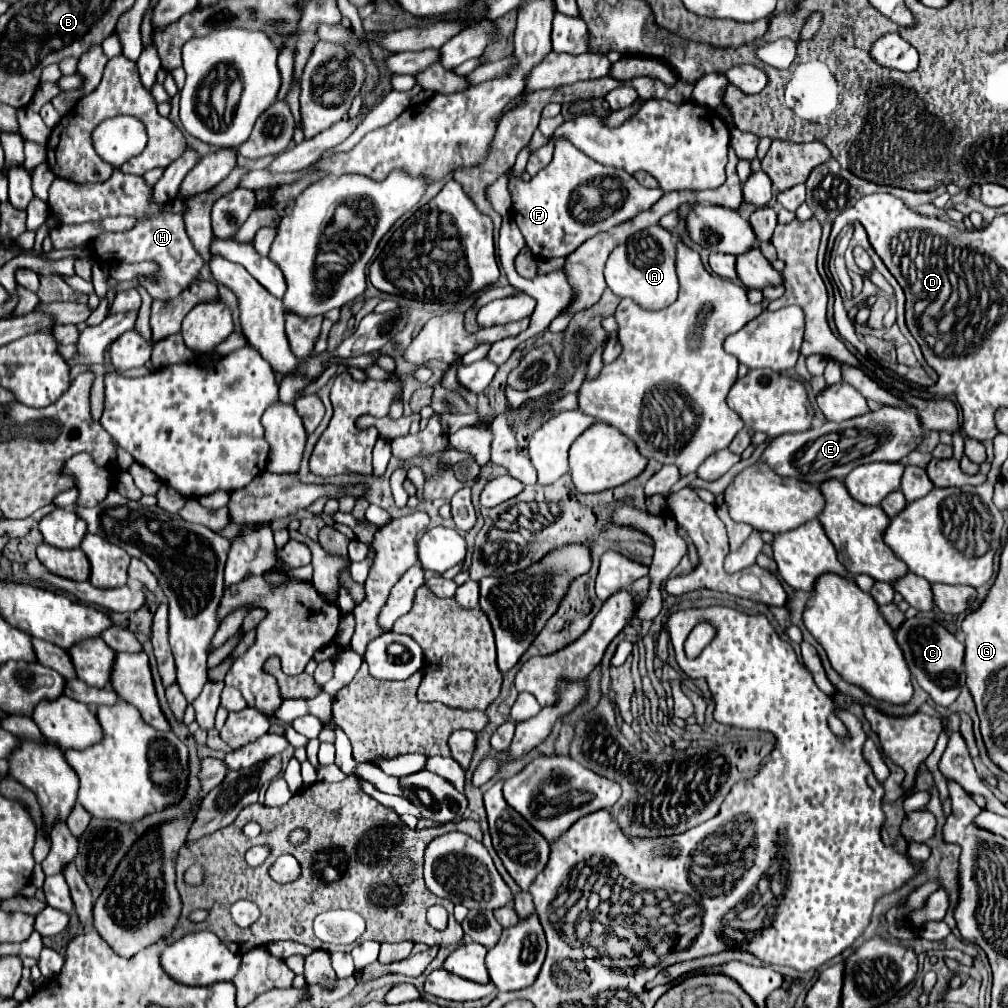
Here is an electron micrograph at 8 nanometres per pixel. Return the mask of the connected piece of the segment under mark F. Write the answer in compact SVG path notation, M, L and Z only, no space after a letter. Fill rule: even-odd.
M558 138L552 162L536 176L532 176L530 182L512 180L510 194L512 194L512 218L516 220L526 240L526 246L530 248L536 260L548 260L548 258L566 258L568 254L572 254L572 250L576 250L576 246L584 244L586 238L594 238L596 234L610 230L612 226L632 220L636 214L652 208L664 192L660 188L646 188L638 184L636 178L624 170L606 168L598 164L596 160L588 158L582 150L572 146L572 142L566 142L566 138ZM606 176L608 176L606 192L614 190L622 192L622 198L616 198L616 204L610 202L608 196L606 200L602 198ZM596 188L600 188L598 196L594 196ZM574 190L576 190L576 212L572 206Z

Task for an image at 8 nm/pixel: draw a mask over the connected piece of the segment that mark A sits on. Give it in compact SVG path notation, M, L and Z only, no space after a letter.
M650 226L638 234L634 234L628 242L618 246L608 262L606 262L606 284L620 298L632 298L640 306L648 310L662 310L676 300L678 294L678 278L674 266L674 242L670 232L660 226Z

